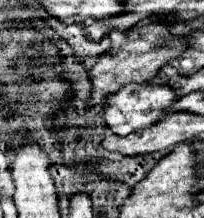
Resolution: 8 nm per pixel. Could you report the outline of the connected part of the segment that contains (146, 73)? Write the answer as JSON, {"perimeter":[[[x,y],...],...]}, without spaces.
{"perimeter":[[[148,18],[140,20],[134,28],[130,28],[128,38],[122,46],[112,46],[104,54],[100,54],[96,64],[88,70],[88,78],[92,80],[92,92],[90,92],[90,100],[88,100],[86,108],[98,106],[102,102],[102,98],[118,92],[120,86],[124,86],[126,82],[144,84],[144,82],[152,80],[162,64],[168,64],[168,60],[172,60],[180,52],[184,52],[184,44],[186,44],[184,38],[170,34],[168,28],[170,28],[170,24],[164,24],[164,22],[150,22]]]}

